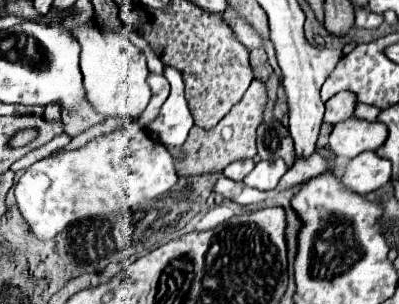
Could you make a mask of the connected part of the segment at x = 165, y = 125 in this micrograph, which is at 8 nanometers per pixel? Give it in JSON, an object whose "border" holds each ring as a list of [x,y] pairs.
{"border":[[[165,66],[163,76],[169,80],[171,94],[165,100],[165,104],[161,106],[157,120],[153,120],[153,124],[149,124],[147,132],[157,142],[161,142],[165,146],[179,148],[185,142],[189,128],[193,126],[193,118],[191,118],[191,112],[187,108],[187,100],[183,96],[181,72],[173,70],[171,66]]]}

